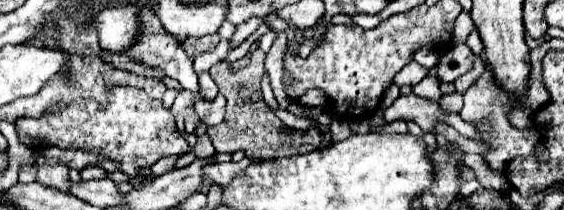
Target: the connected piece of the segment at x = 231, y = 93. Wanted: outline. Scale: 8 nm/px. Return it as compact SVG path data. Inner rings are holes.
M256 49L252 53L252 61L242 71L232 73L230 63L220 61L210 69L212 79L220 87L220 93L226 97L226 121L222 121L216 127L208 127L208 137L212 139L212 145L216 147L216 153L234 153L238 149L246 151L246 157L250 159L276 159L284 155L300 155L308 151L316 151L322 147L322 135L318 129L310 127L308 131L298 133L284 133L284 123L276 117L276 113L268 107L268 103L262 97L260 81L264 77L264 57L266 53Z

